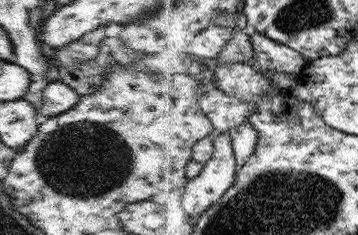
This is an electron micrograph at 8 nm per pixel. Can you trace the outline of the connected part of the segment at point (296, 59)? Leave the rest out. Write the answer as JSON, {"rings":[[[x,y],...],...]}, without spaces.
{"rings":[[[259,31],[252,34],[253,44],[256,46],[257,55],[252,61],[258,70],[273,70],[286,73],[301,74],[311,58],[302,52],[281,44]]]}

